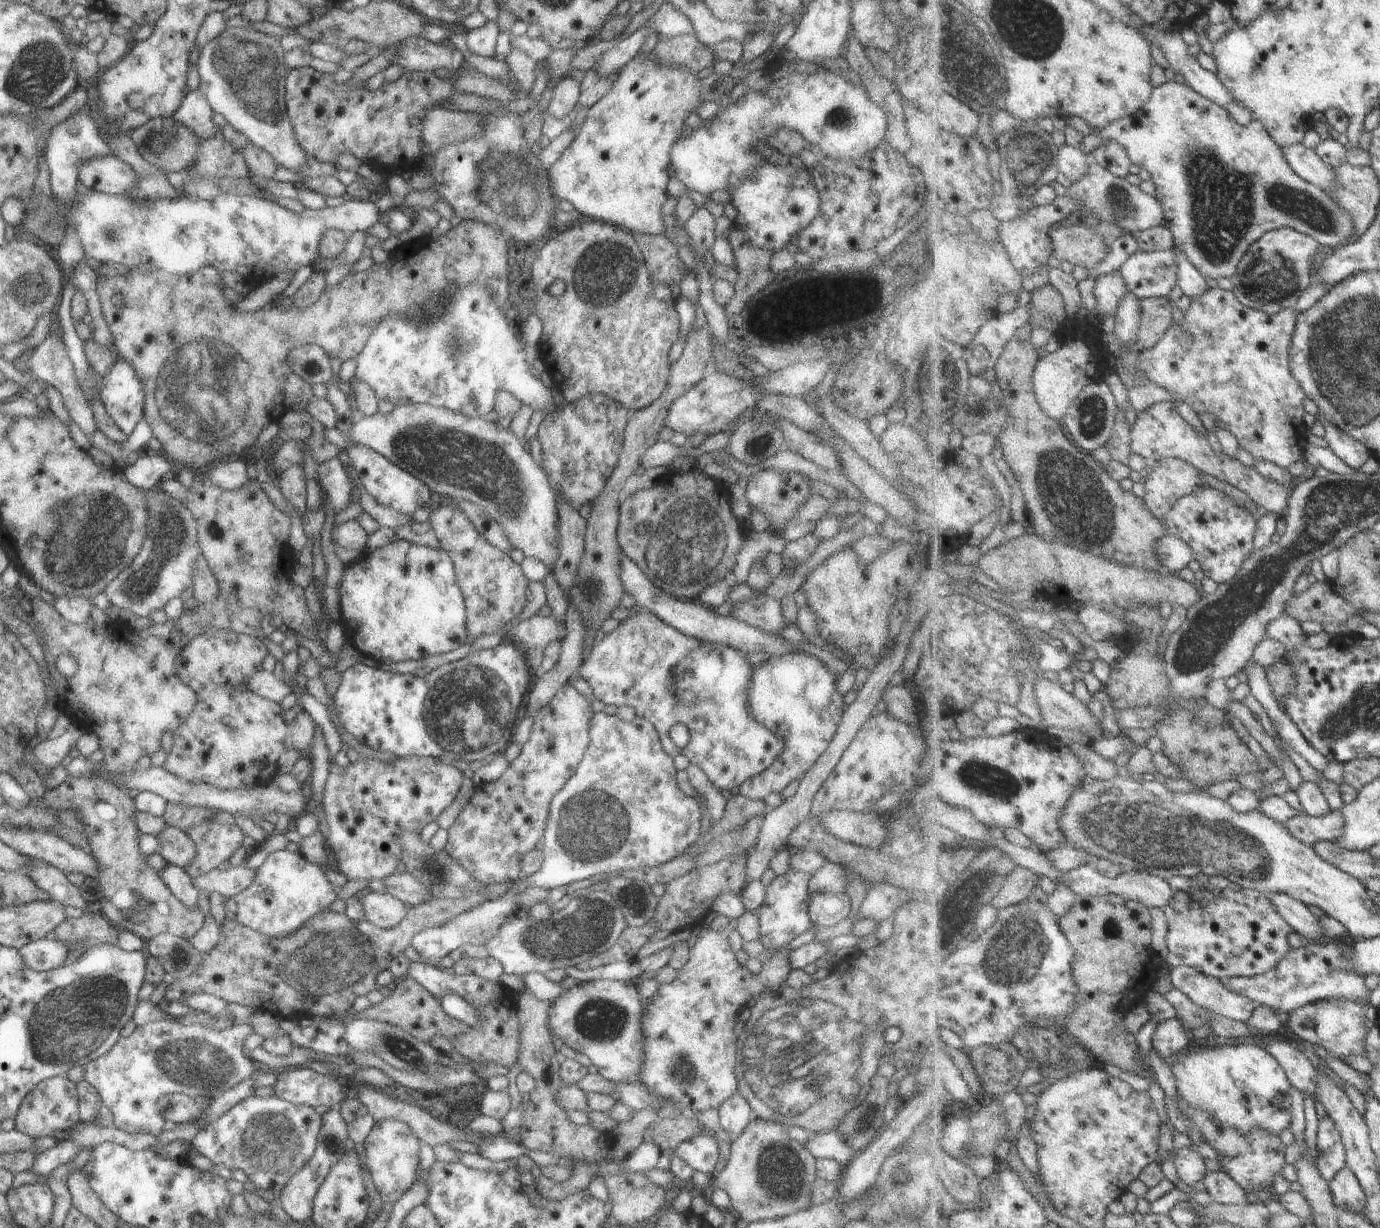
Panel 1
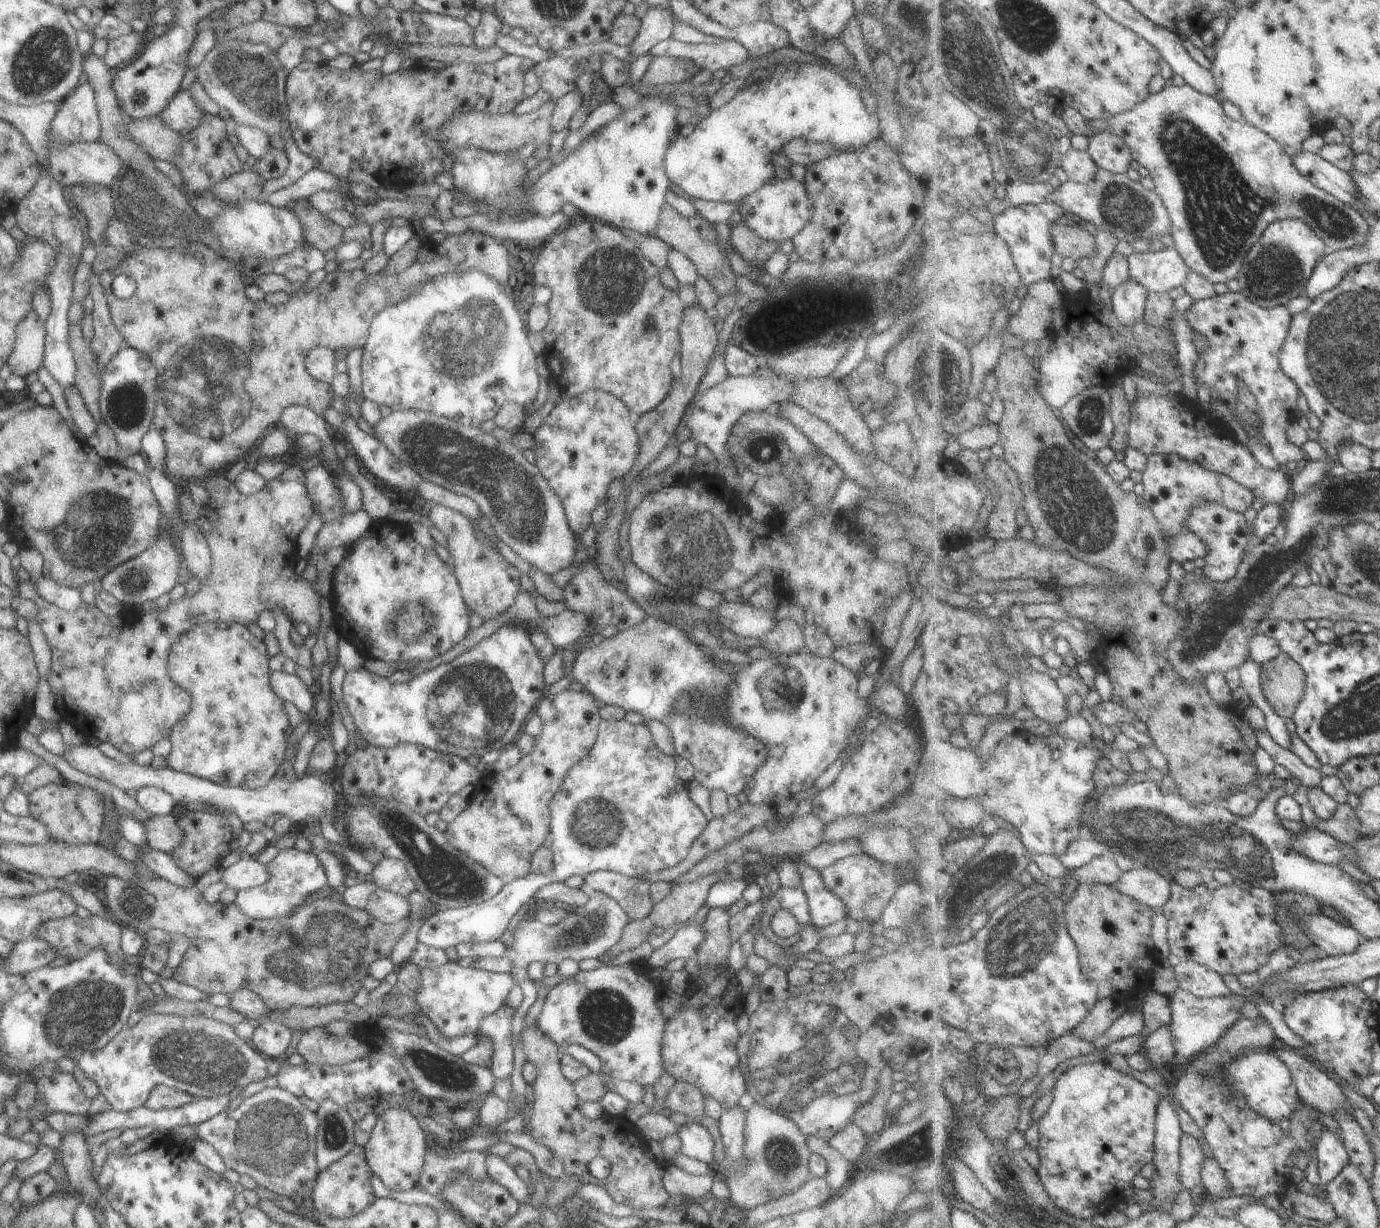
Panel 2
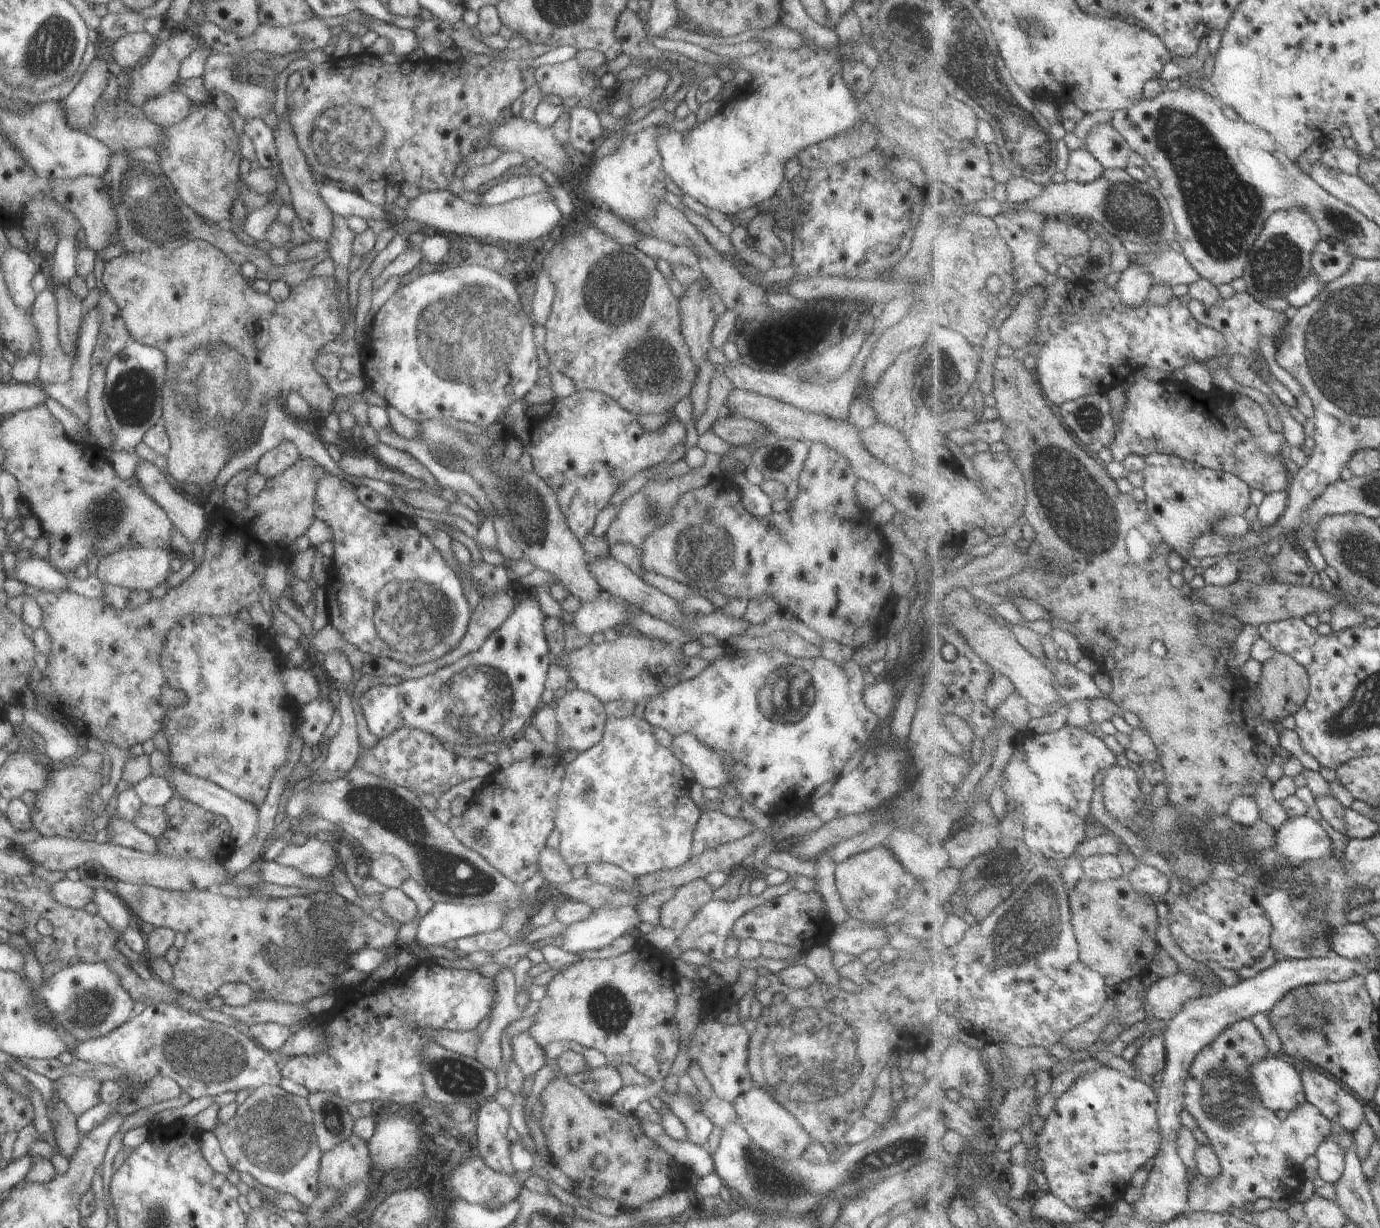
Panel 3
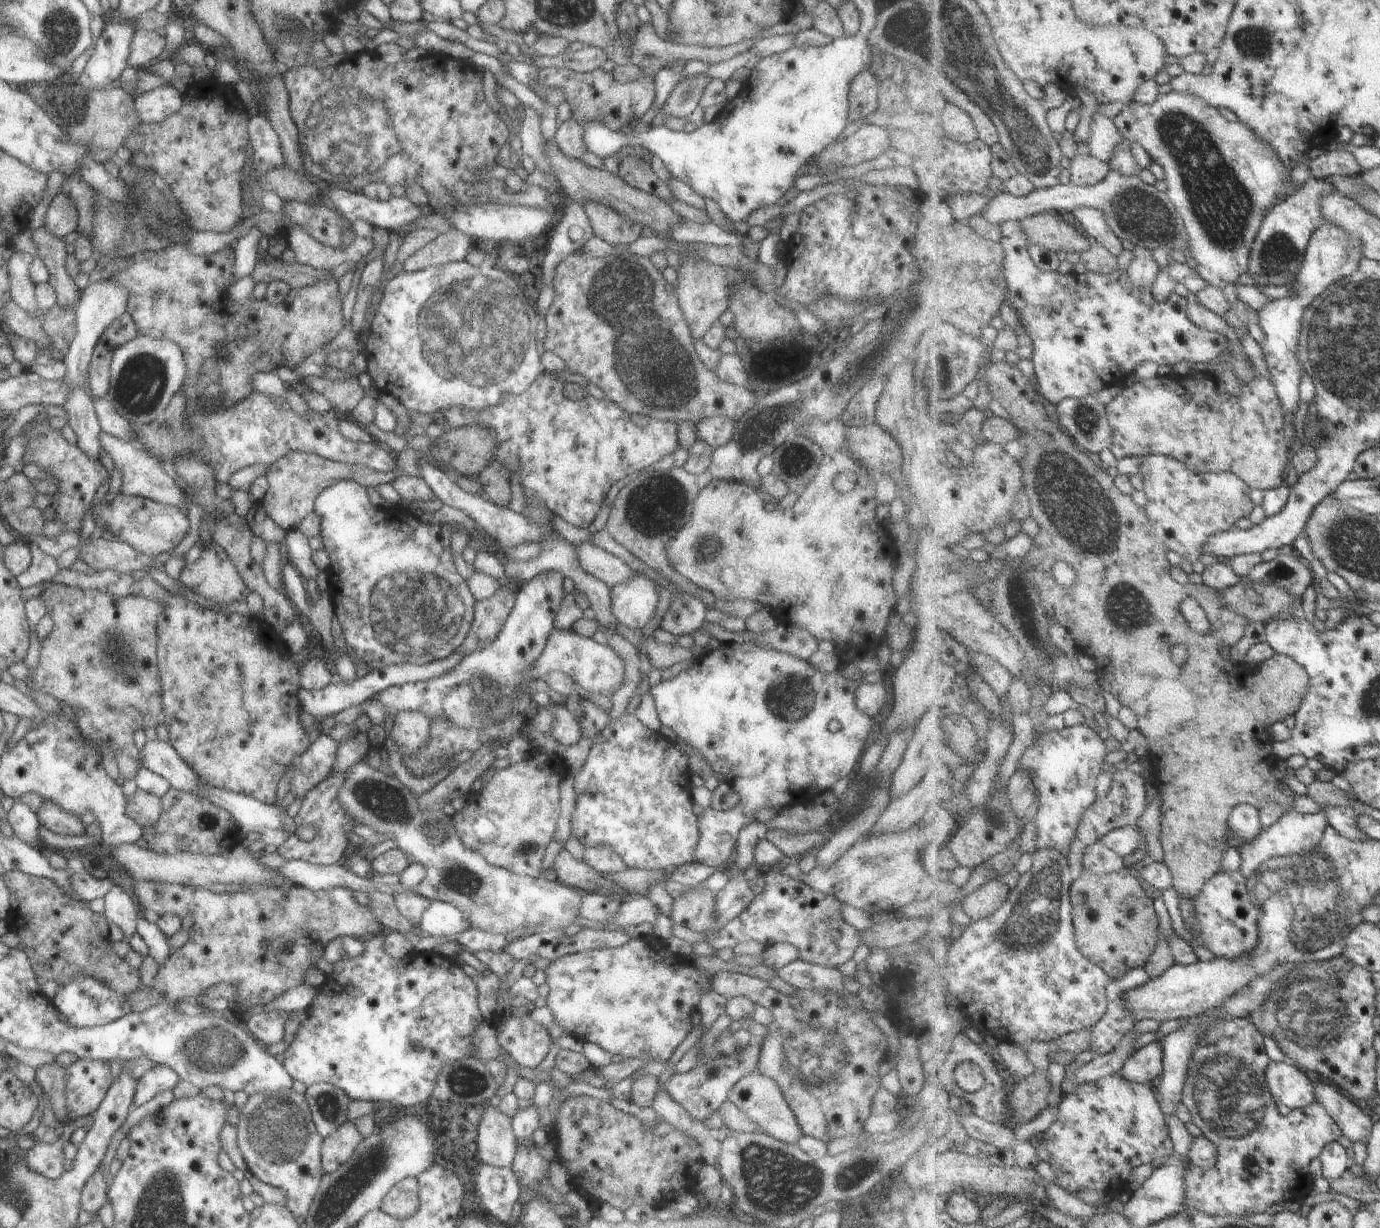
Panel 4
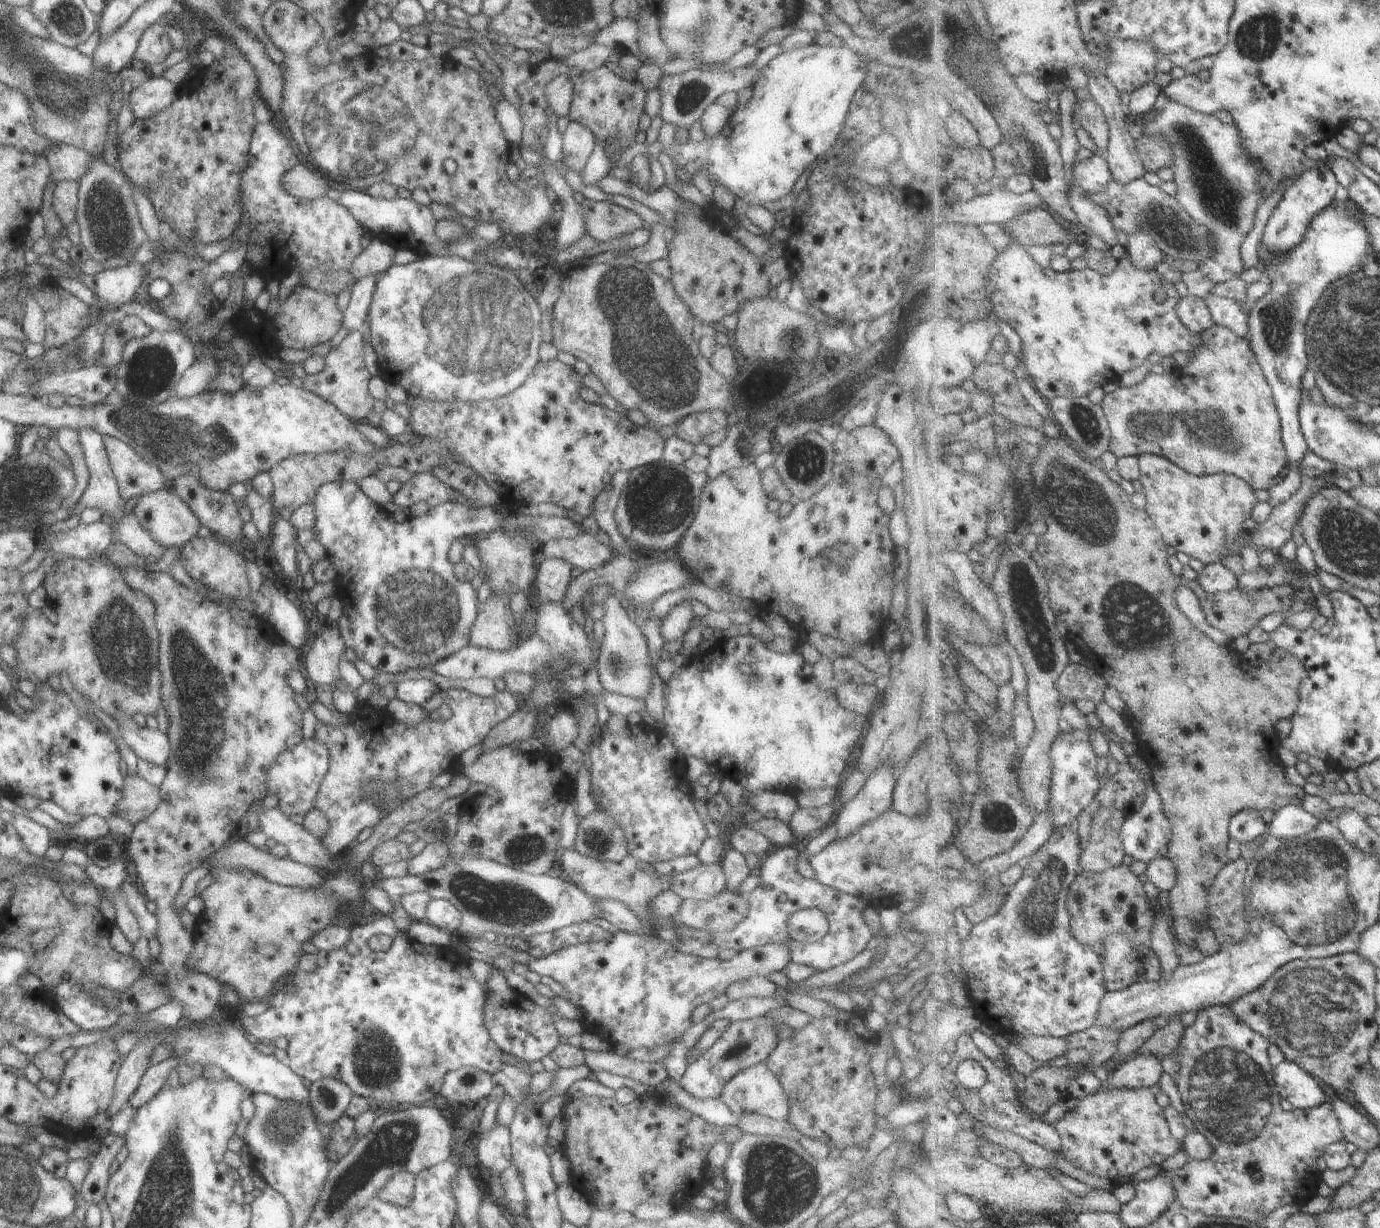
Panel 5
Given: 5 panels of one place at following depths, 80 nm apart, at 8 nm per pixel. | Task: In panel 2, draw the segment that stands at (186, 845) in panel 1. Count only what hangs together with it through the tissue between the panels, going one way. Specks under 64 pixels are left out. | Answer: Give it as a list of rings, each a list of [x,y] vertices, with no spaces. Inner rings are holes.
[[[169,813],[149,815],[141,825],[144,828],[146,842],[156,851],[163,851],[170,856],[170,852],[182,841],[182,832]]]

